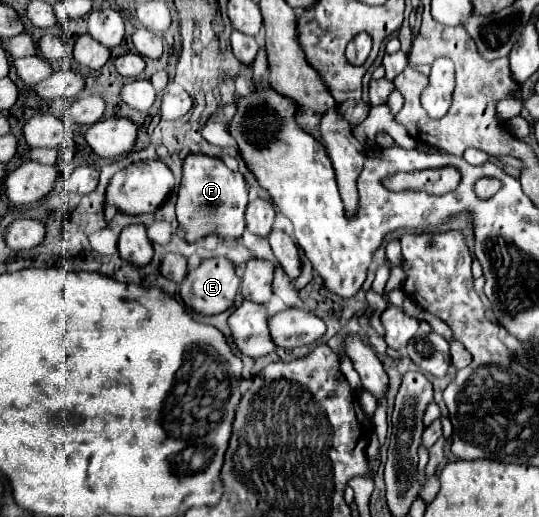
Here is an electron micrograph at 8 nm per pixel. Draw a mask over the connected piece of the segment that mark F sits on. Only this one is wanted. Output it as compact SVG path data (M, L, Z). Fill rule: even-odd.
M189 154L183 162L183 180L177 200L177 222L187 232L187 242L195 242L209 232L217 232L225 240L235 240L245 228L247 182L241 172L229 170L221 158L209 154Z

